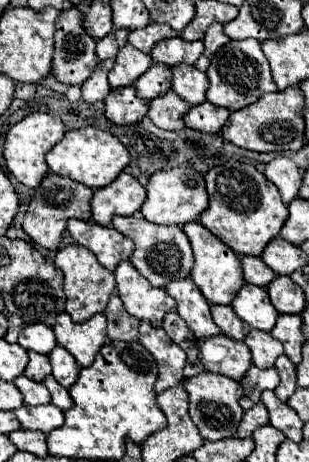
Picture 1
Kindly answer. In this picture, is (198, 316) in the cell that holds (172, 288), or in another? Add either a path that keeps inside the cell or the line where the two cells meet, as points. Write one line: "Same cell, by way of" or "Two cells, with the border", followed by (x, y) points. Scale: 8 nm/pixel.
Same cell, by way of (184, 287), (189, 296), (198, 304)

